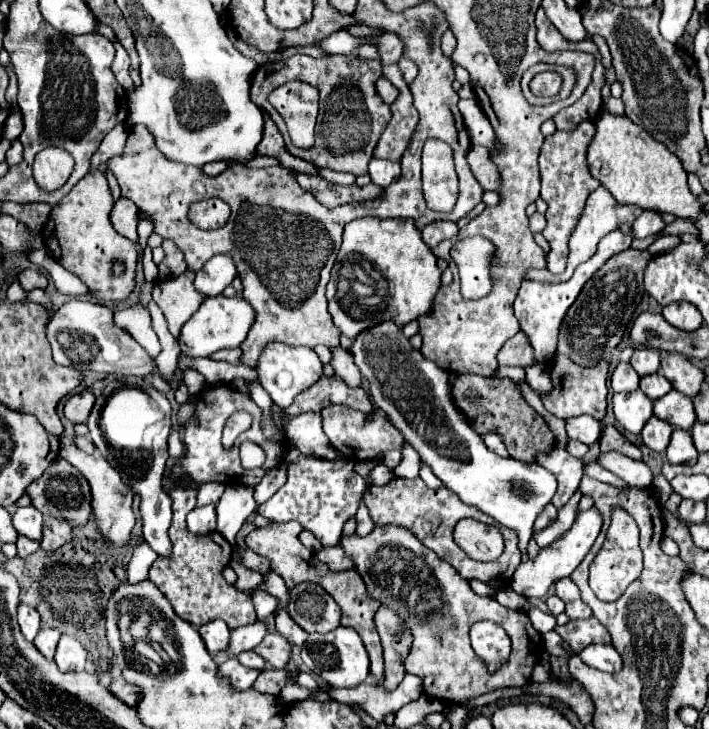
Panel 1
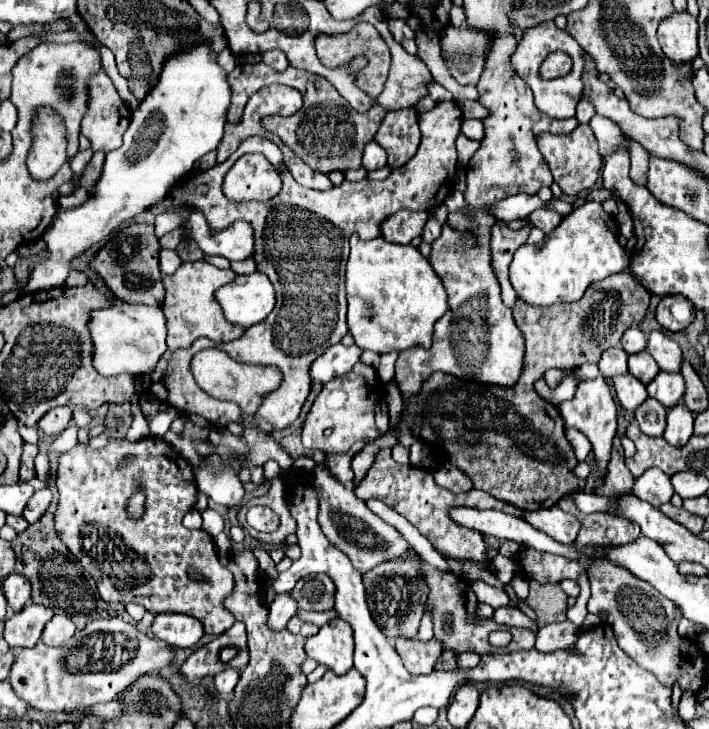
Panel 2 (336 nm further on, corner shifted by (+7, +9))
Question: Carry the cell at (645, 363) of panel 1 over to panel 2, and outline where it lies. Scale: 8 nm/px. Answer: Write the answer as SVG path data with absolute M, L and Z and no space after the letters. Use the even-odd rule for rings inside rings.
M639 327L627 329L627 333L623 333L623 337L621 337L621 347L623 347L629 355L643 351L645 345L647 345L647 335L645 335Z

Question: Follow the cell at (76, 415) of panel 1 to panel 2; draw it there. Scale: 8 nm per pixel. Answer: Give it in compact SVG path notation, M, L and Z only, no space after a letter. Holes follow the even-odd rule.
M55 407L49 413L45 413L43 419L39 419L39 429L45 435L59 435L71 421L71 407Z

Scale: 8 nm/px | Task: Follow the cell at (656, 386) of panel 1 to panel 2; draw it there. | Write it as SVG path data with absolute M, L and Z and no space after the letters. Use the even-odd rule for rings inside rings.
M641 351L637 355L629 355L629 373L647 385L659 373L659 365L651 361L651 355L647 351Z

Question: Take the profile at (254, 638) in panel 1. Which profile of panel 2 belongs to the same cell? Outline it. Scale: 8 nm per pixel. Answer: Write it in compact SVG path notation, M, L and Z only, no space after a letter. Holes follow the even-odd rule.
M97 619L83 631L77 631L63 647L47 647L39 641L31 649L21 649L11 667L9 683L33 709L65 713L113 701L141 675L171 665L171 659L173 649L159 647L155 637L147 637L121 619Z

